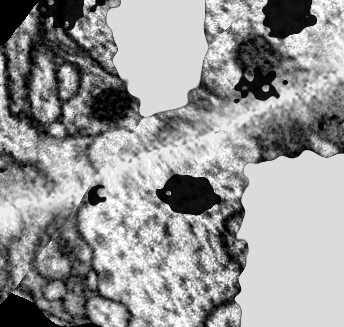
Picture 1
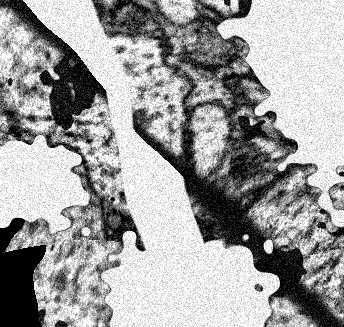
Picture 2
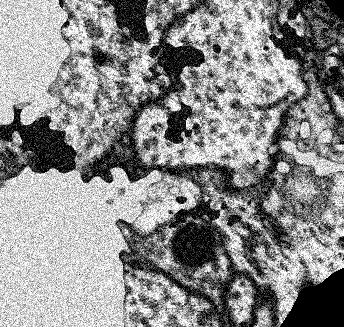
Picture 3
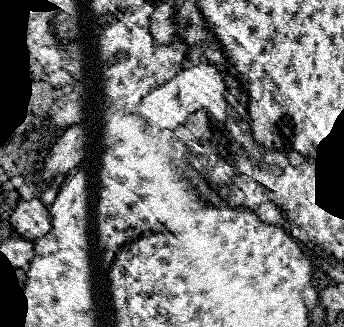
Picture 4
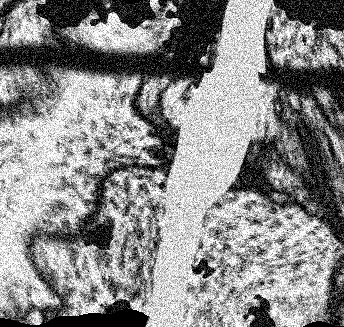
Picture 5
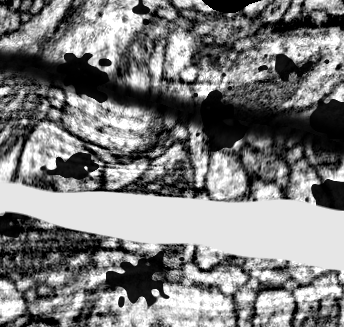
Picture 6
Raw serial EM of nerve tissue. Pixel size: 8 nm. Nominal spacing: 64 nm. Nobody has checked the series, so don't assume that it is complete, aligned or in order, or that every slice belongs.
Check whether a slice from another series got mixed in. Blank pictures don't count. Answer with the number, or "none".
6

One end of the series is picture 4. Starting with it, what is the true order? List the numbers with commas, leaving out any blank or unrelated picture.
4, 5, 3, 1, 2

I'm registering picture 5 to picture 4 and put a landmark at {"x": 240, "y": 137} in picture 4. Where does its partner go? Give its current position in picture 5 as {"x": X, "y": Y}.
{"x": 311, "y": 112}

